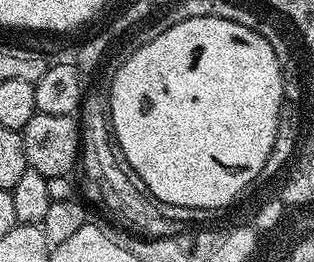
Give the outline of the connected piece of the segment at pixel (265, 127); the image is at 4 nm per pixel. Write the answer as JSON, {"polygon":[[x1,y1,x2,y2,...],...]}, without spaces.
{"polygon":[[213,17,182,20,178,24,174,24,174,28,166,28,166,32,162,32,162,36,154,36,154,40,150,40,150,44,141,44,141,47,118,67,113,76,110,91,114,132,130,168,134,168,134,172,138,172,138,176,144,181,146,188,150,188,150,192,154,192,154,196,158,200,166,200,166,204,174,204,177,208,187,208,192,212,196,208,212,210,235,203,235,196,238,192,242,192,262,172,262,168,274,148,276,133,282,121,280,105,285,105,286,102,284,77,280,71,280,61,275,55,274,48,249,26,243,26,234,20]]}

